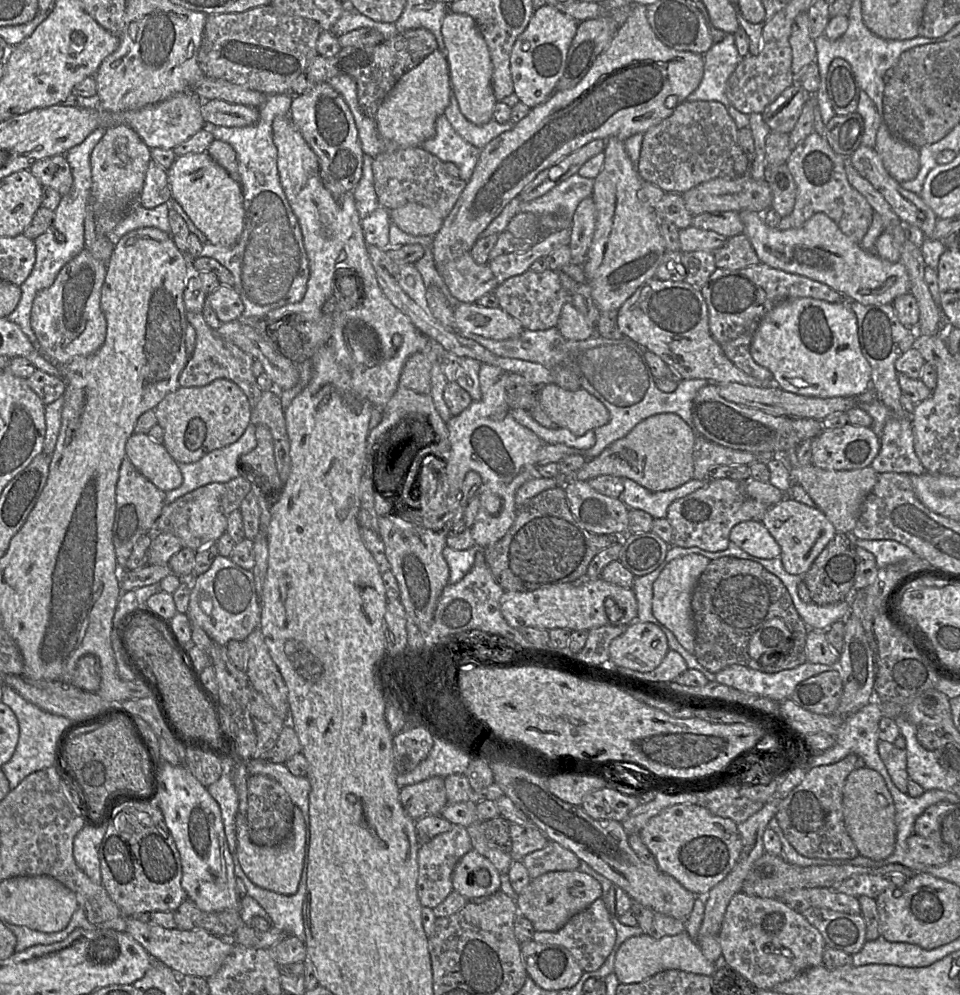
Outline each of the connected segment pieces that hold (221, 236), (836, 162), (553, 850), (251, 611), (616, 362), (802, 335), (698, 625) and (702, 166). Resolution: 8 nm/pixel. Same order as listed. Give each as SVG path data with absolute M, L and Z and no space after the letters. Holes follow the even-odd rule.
M207 152L179 156L167 172L172 198L181 205L208 241L222 247L234 246L245 225L244 199L240 183L232 179Z
M816 132L792 150L786 165L797 187L796 202L791 213L794 228L803 226L813 215L823 213L836 223L844 235L861 243L872 222L874 210L849 183L845 171L846 159L836 154L825 137Z
M548 841L544 848L527 854L521 861L531 879L552 871L577 870L581 863L573 852L555 841Z
M216 556L210 568L190 579L191 595L187 611L192 626L199 626L222 646L230 640L244 641L260 624L260 604L253 571L243 569L230 557Z
M556 327L547 330L528 330L511 339L493 340L473 333L463 333L492 352L505 357L540 363L546 368L558 364L569 366L579 377L581 387L598 398L609 410L610 420L594 430L596 443L584 451L586 459L598 456L614 441L626 436L639 422L659 413L675 413L693 427L692 404L699 389L710 383L706 379L681 379L674 392L662 392L656 385L645 358L645 350L627 337L604 338L598 334L586 340L564 338Z
M795 298L775 305L759 322L750 353L758 365L772 373L773 383L786 392L816 398L857 397L872 388L871 367L859 344L857 318L844 298L839 303Z
M721 557L711 560L699 577L692 595L691 607L695 624L695 649L693 655L701 666L713 674L731 665L742 665L765 673L777 673L793 669L807 661L806 636L809 631L808 626L797 612L783 582L757 562L736 557ZM775 617L781 618L790 629L793 648L790 653L779 653L783 658L776 661L775 664L764 665L750 657L748 644L752 635L764 623Z
M683 101L673 113L643 134L637 172L643 182L658 186L665 193L683 194L697 185L721 176L728 158L734 160L734 170L742 175L748 165L748 158L738 143L738 130L727 107L717 101Z

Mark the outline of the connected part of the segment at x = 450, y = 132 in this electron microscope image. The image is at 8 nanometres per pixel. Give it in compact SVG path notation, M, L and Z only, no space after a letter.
M443 114L436 119L435 130L435 135L424 141L420 147L439 158L443 163L454 163L459 169L460 179L464 181L470 180L478 163L481 150L465 141L453 129L450 122Z

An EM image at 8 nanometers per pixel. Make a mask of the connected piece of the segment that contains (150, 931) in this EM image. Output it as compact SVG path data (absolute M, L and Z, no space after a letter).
M137 917L127 918L125 932L139 942L152 958L167 965L178 976L191 975L207 979L220 969L235 946L230 940L213 935L204 929L167 929L156 924L144 923Z

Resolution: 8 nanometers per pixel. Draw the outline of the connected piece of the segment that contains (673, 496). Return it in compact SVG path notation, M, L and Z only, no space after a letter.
M622 478L624 490L620 499L629 509L643 510L654 519L666 518L669 506L676 500L683 498L707 485L710 479L692 479L684 485L666 491L651 491L637 482Z

